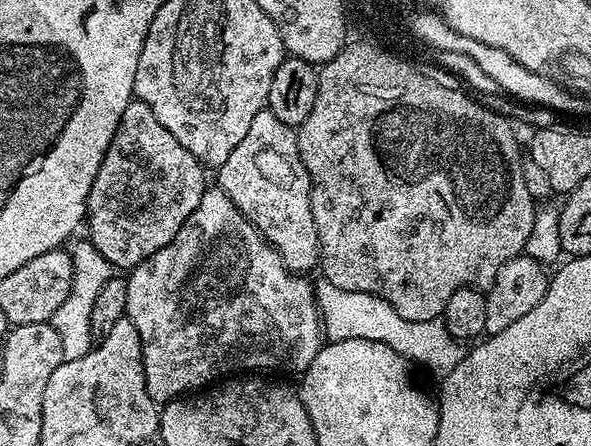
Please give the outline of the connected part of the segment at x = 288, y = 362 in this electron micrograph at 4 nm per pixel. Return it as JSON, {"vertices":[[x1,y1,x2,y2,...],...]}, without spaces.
{"vertices":[[207,187,204,198,200,198,200,206,196,206,196,210,192,210,192,214,188,214,188,222,184,222,184,226,180,226,180,234,176,234,176,238,172,238,172,242,168,246,164,246,164,250,156,250,156,254,152,254,135,268,129,269,128,275,125,277,128,286,128,306,125,319,130,320,132,326,136,326,136,334,140,334,146,389,155,405,165,406,183,394,190,394,195,390,202,390,213,385,219,378,226,378,231,374,242,374,247,370,279,368,282,372,295,372,295,374,305,372,308,366,312,366,312,358,316,358,318,349,324,343,323,325,320,323,314,285,306,279,305,275,292,272,287,268,286,263,280,258,280,254,260,234,258,227,234,205,232,198,228,198,228,194,224,194,222,188]]}

